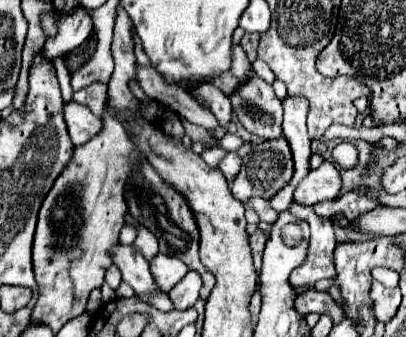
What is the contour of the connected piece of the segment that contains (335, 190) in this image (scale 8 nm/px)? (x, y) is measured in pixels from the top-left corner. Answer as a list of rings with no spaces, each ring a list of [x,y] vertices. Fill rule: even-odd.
[[[324,162],[316,170],[312,170],[308,178],[304,178],[304,182],[300,182],[300,188],[296,188],[294,194],[294,202],[312,206],[322,200],[334,200],[338,198],[340,188],[342,188],[342,178],[336,164]]]

